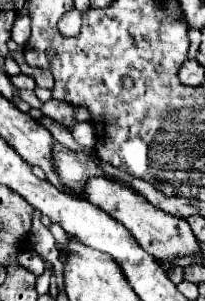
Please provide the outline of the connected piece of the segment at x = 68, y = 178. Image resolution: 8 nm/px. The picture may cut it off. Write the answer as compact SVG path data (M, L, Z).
M55 143L55 167L59 173L59 179L63 185L81 191L91 175L103 175L101 169L97 169L95 159L91 159L87 153L75 153L63 147L61 143Z

